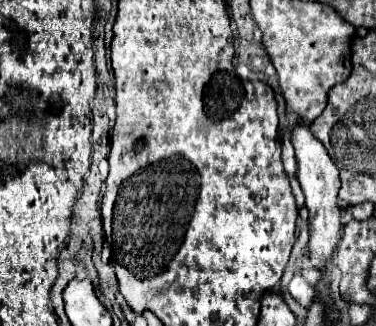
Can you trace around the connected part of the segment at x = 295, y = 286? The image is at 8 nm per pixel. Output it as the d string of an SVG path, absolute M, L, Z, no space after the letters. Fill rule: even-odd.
M296 273L294 277L292 277L292 281L290 281L290 285L288 285L288 291L290 291L290 295L302 305L302 307L310 307L310 303L314 301L314 289L310 287L310 283L300 275L300 273Z

